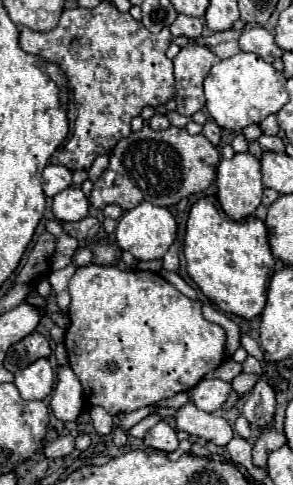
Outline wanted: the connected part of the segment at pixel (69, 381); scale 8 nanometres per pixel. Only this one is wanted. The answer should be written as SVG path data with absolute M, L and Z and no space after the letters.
M60 368L58 384L54 388L54 396L50 402L54 416L62 422L72 422L84 410L84 402L86 400L78 376L72 372L72 368Z

